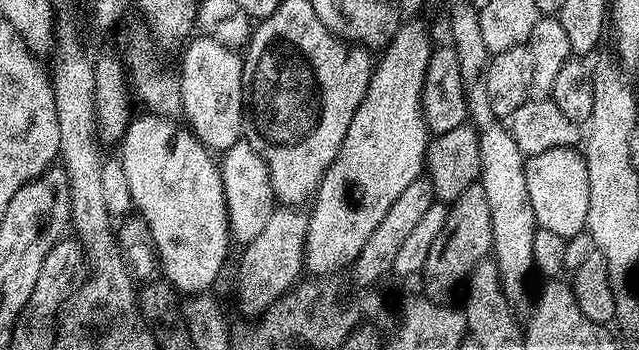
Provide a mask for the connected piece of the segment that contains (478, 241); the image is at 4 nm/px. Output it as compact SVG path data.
M479 182L472 183L448 207L448 220L438 233L434 245L430 245L430 257L422 272L422 280L428 286L427 294L436 301L448 301L456 290L468 282L468 275L478 265L478 261L489 258L492 249L492 218L486 193Z

